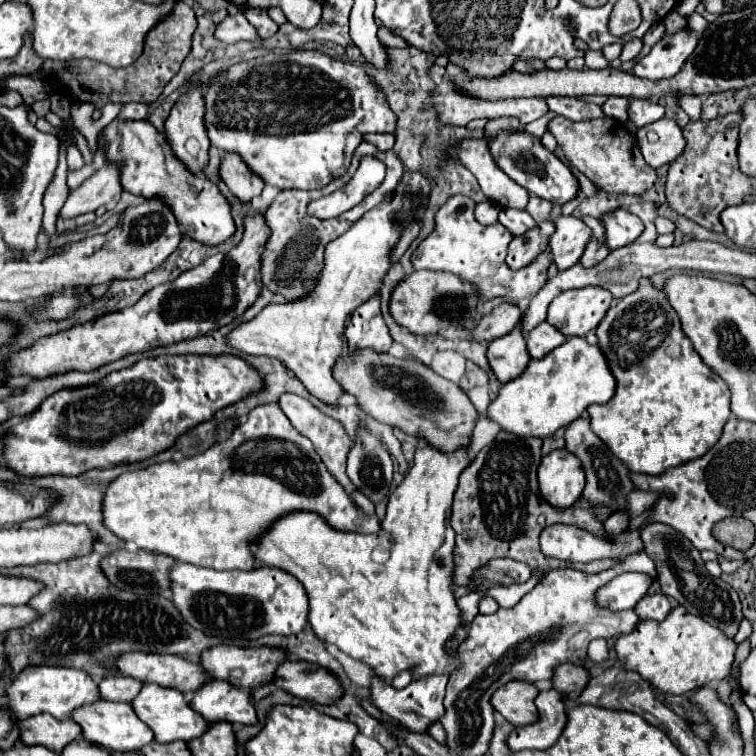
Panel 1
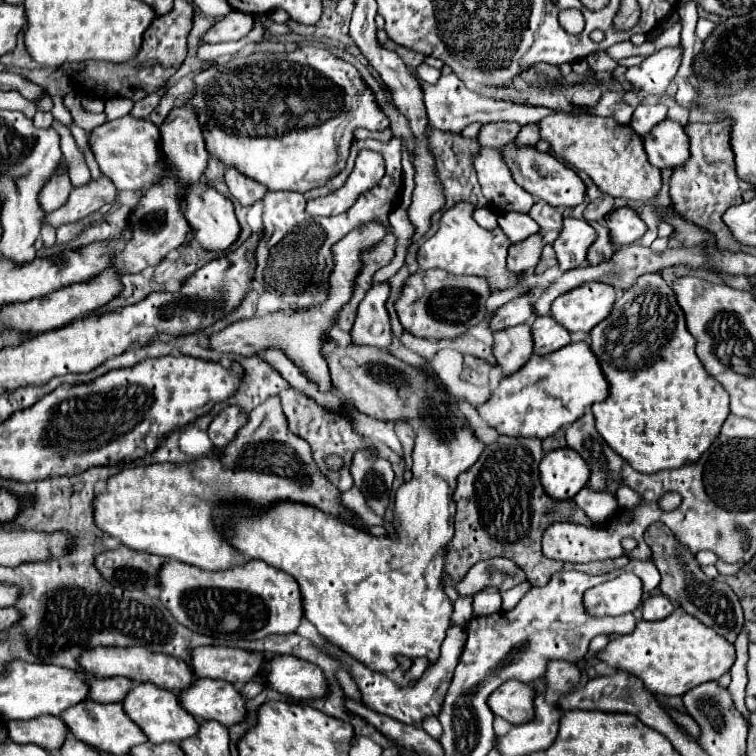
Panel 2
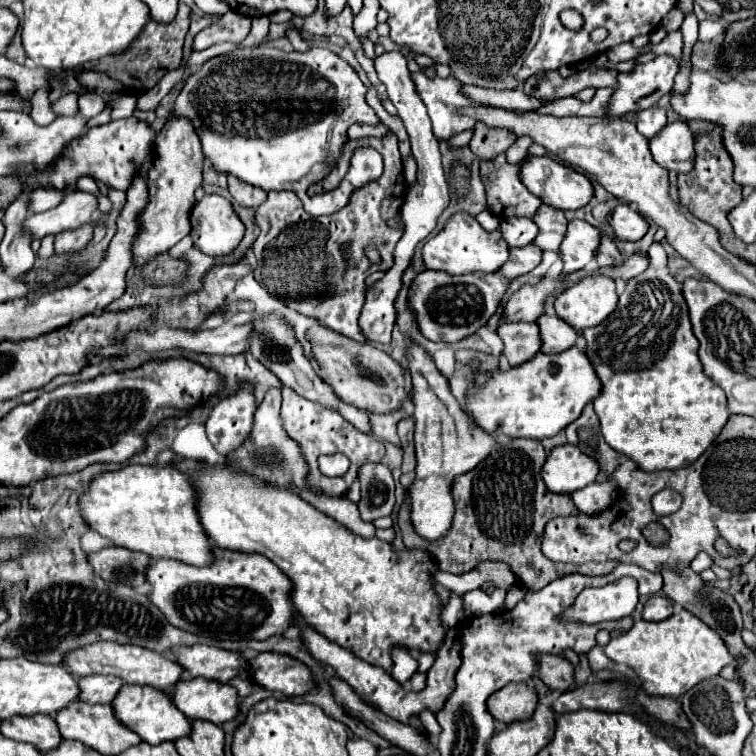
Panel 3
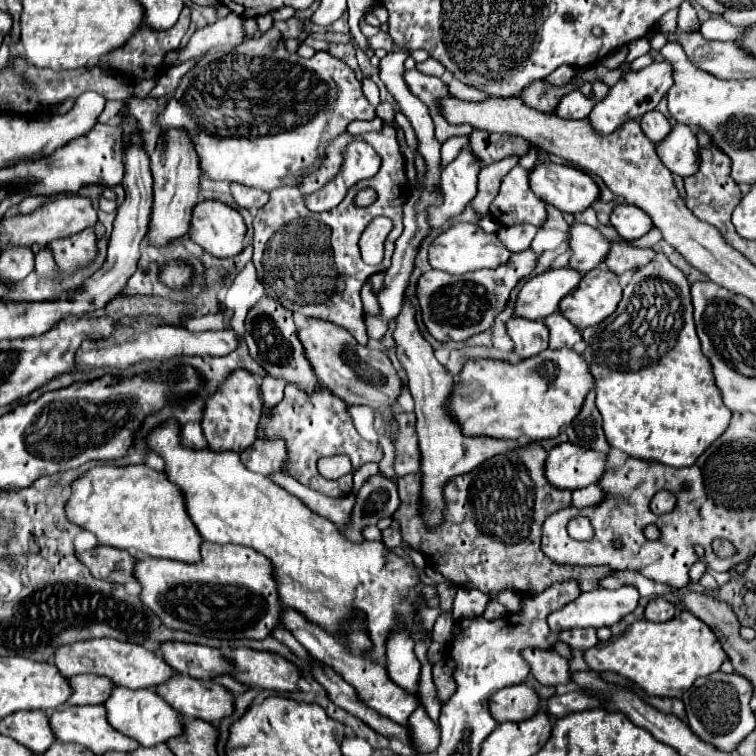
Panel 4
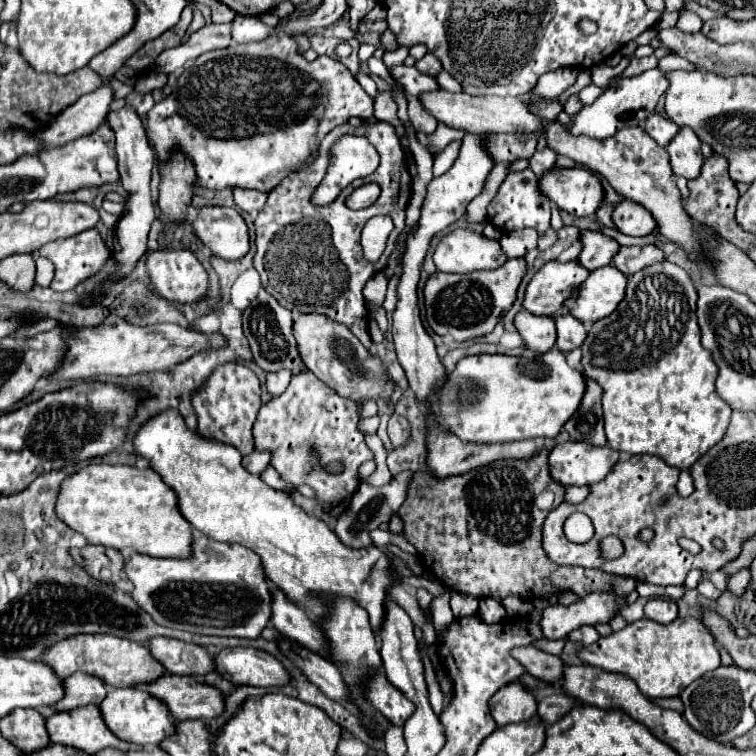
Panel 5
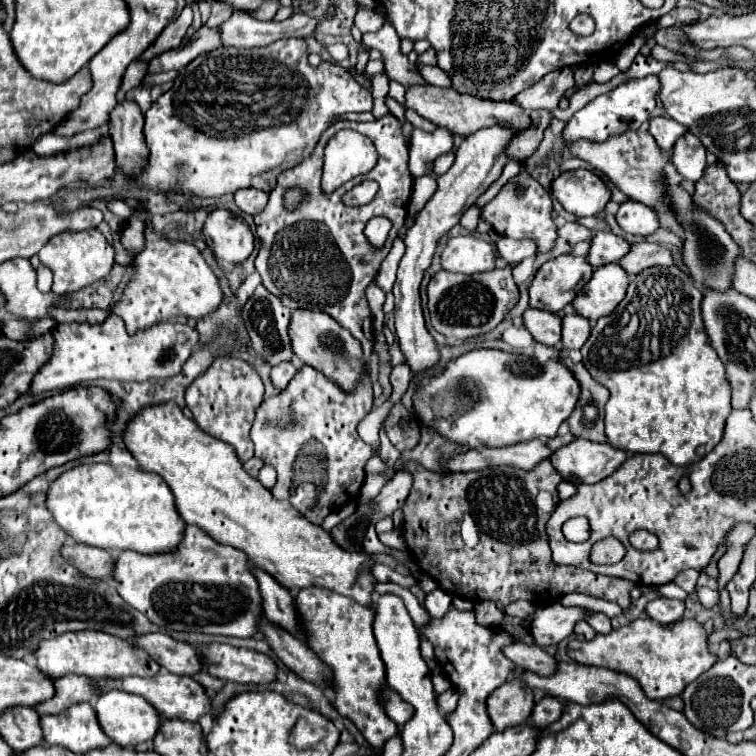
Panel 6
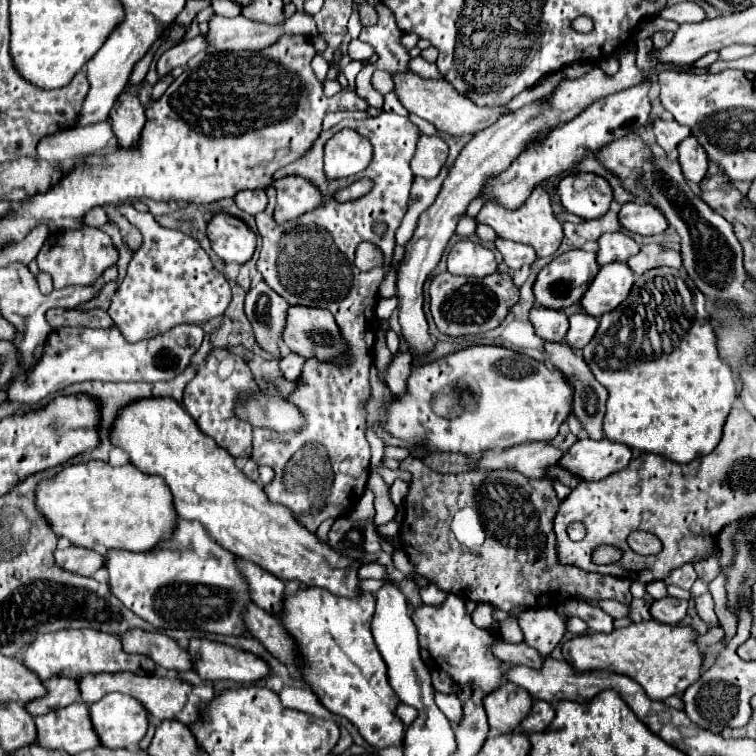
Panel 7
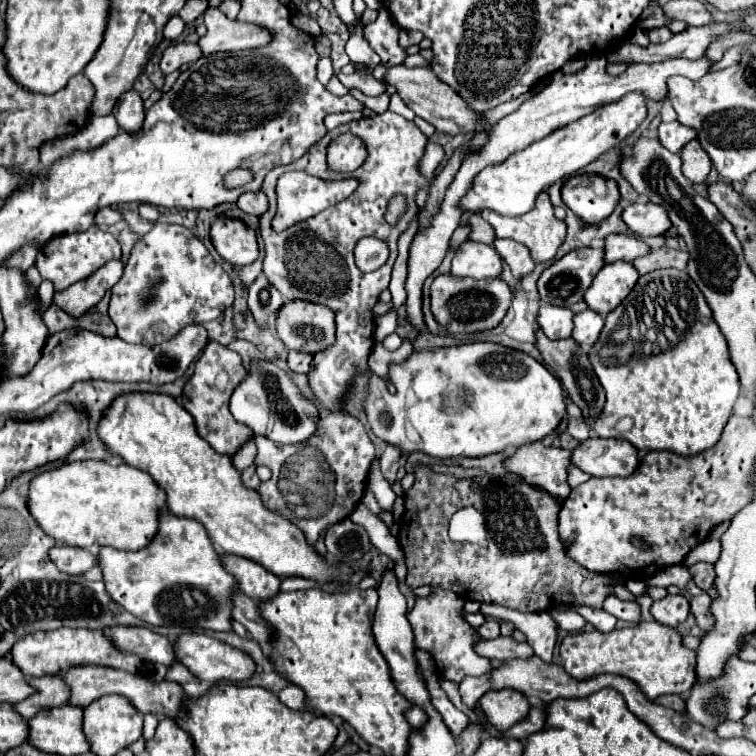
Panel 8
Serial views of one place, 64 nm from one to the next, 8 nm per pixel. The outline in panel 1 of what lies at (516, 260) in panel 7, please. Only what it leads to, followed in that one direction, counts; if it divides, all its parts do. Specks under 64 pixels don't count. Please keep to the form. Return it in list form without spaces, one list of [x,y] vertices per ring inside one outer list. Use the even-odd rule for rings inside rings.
[[[504,208],[500,212],[500,224],[504,224],[514,236],[536,226],[536,222],[532,220],[532,216],[526,210],[516,210],[516,208]]]

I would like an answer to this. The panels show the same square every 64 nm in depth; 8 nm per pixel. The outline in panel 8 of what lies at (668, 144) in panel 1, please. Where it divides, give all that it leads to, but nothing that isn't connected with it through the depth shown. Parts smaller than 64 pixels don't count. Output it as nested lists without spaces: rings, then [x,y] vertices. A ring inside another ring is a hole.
[[[690,140],[682,148],[680,156],[682,156],[682,172],[684,172],[684,176],[690,182],[694,182],[694,184],[704,182],[708,172],[710,172],[710,168],[712,168],[712,162],[710,162],[708,154],[702,150],[700,142],[698,140]]]

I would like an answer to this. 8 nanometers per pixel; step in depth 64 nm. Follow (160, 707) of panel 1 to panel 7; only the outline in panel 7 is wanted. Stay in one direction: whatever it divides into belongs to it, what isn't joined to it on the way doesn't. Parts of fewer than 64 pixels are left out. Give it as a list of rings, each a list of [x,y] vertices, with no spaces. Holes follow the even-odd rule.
[[[112,692],[90,706],[90,718],[104,746],[130,748],[146,736],[150,714],[140,700]]]

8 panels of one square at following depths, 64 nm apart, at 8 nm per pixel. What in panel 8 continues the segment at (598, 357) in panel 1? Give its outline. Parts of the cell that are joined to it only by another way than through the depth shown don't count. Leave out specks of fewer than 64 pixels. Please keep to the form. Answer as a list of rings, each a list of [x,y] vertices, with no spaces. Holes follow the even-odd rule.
[[[474,342],[434,352],[414,352],[404,364],[390,366],[390,382],[396,386],[396,394],[390,394],[386,382],[378,376],[370,382],[366,414],[374,434],[400,450],[422,450],[442,460],[456,456],[488,456],[504,452],[506,448],[518,448],[542,440],[556,432],[558,424],[566,416],[566,400],[560,380],[532,356],[492,342]],[[382,412],[392,412],[392,424],[380,420]]]

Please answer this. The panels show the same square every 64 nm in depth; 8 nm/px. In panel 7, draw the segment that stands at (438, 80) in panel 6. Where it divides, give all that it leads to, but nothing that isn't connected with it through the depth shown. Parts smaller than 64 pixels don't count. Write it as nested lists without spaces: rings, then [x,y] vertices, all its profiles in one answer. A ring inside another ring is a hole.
[[[422,56],[410,60],[410,70],[412,70],[414,74],[418,74],[420,78],[424,78],[424,80],[442,80],[442,74],[440,74],[440,70],[436,68],[436,64],[426,62]]]

